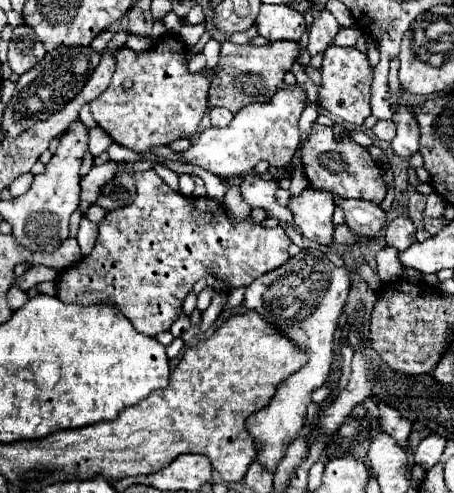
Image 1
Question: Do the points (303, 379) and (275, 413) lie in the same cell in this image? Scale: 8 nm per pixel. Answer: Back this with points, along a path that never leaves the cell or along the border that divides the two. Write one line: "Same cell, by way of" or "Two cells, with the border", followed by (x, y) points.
Same cell, by way of (294, 400)

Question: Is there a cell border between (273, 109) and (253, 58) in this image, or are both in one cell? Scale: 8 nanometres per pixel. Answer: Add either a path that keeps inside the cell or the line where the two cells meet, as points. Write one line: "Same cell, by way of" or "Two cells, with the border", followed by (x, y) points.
Two cells, with the border (235, 115), (244, 106), (249, 106), (256, 102), (264, 103), (272, 99), (285, 86)

